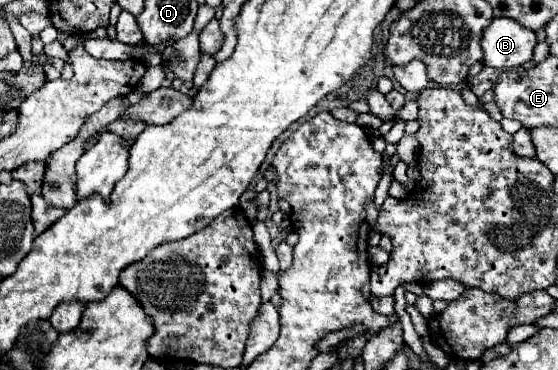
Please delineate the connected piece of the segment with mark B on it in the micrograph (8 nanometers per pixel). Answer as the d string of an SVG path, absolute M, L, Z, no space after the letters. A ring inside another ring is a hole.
M494 18L482 36L484 64L494 68L522 66L532 60L536 44L536 32L530 28L516 24L516 20Z

